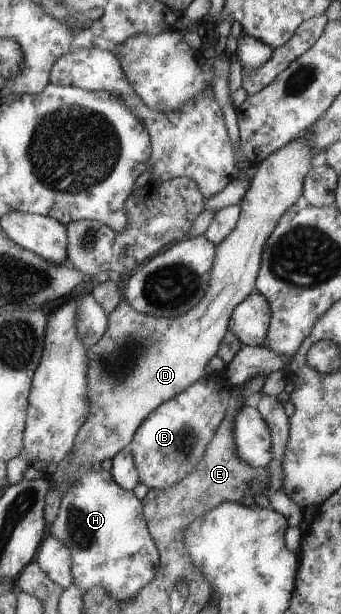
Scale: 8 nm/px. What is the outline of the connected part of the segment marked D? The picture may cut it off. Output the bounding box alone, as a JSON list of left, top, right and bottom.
[52,135,314,497]

